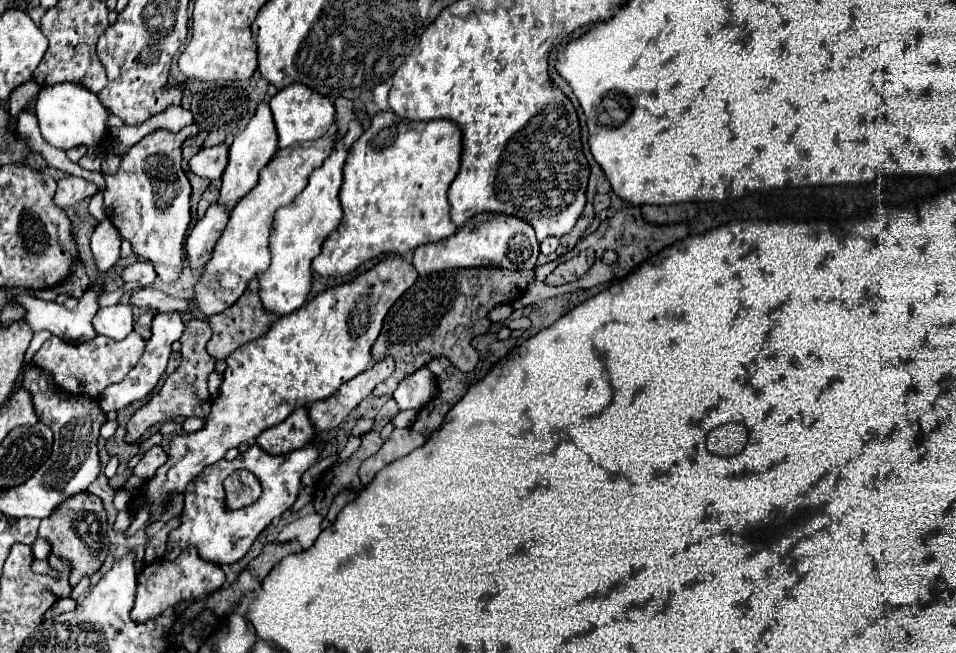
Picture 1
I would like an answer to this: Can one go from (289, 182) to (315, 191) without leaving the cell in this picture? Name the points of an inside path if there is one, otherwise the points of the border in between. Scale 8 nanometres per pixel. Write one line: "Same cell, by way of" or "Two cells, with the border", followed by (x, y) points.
Two cells, with the border (274, 219), (275, 213), (281, 207), (291, 204), (292, 200), (304, 190), (308, 185), (310, 174), (315, 169), (318, 169), (330, 155)

